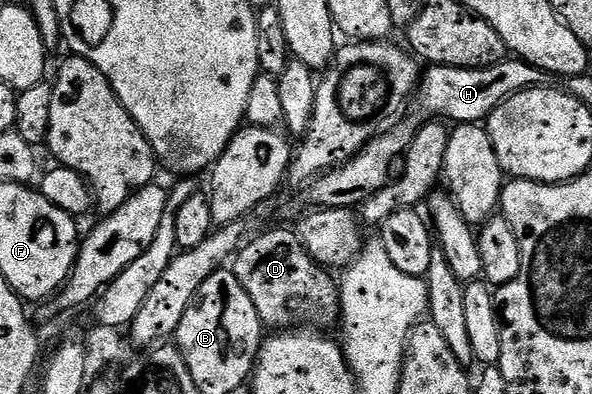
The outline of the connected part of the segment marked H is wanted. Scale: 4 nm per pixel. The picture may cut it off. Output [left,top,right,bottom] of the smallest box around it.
[414,59,549,125]

